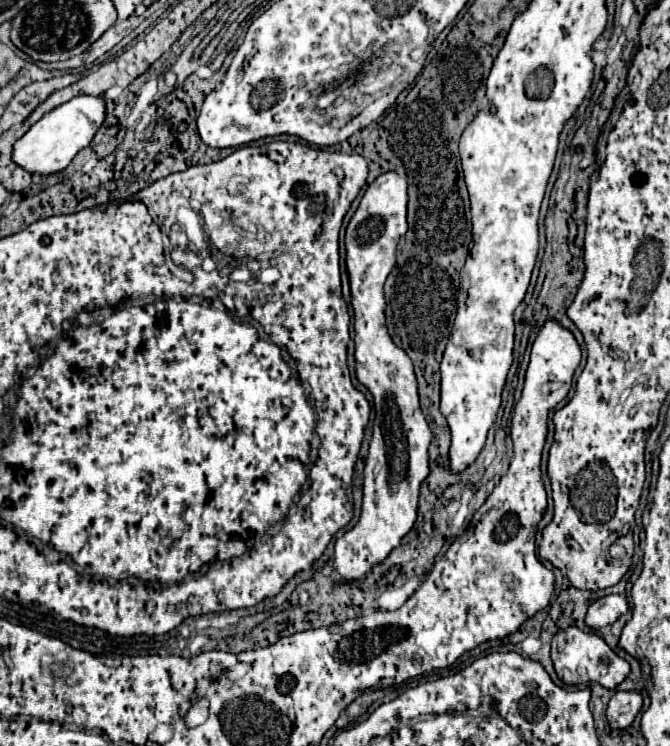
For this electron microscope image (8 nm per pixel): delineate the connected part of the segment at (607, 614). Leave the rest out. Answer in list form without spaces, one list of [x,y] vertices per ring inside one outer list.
[[[605,595],[591,603],[585,623],[591,629],[603,629],[605,625],[615,623],[627,611],[627,599],[623,595]]]

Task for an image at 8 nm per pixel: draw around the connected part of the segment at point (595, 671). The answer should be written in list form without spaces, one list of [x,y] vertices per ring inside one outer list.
[[[567,627],[555,633],[551,641],[551,659],[559,679],[567,685],[597,681],[607,689],[615,689],[629,675],[629,663],[615,655],[603,637],[597,633],[585,633],[577,627]]]

